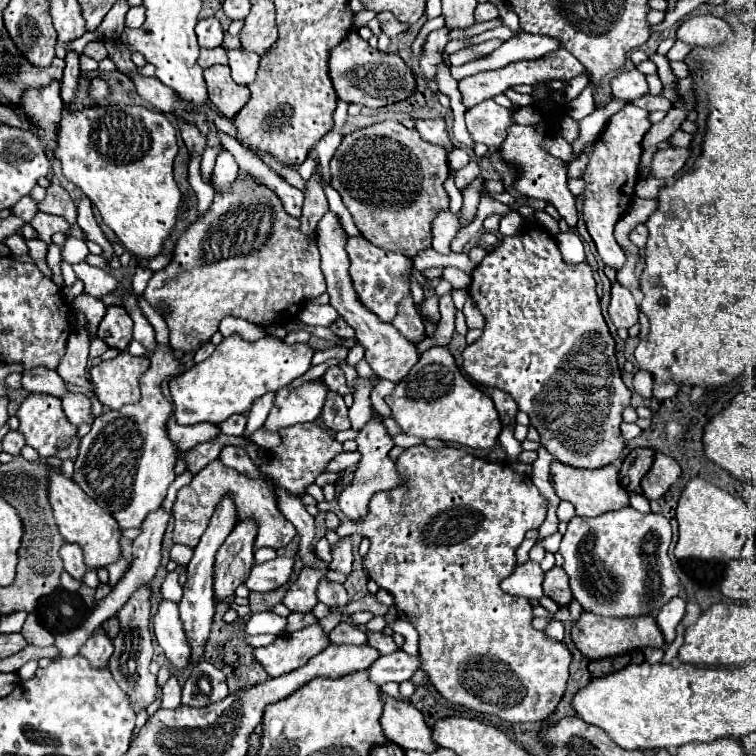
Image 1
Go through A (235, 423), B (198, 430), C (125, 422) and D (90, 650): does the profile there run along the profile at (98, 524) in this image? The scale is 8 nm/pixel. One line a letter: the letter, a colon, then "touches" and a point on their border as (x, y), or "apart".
A: apart
B: apart
C: touches (97, 503)
D: apart

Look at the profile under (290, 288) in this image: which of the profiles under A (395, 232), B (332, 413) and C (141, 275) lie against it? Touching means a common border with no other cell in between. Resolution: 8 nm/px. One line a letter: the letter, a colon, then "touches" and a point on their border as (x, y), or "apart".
A: apart
B: apart
C: touches (147, 283)

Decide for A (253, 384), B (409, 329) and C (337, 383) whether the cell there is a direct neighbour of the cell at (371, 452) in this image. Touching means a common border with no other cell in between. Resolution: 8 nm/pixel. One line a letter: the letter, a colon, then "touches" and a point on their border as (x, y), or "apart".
A: apart
B: apart
C: apart

